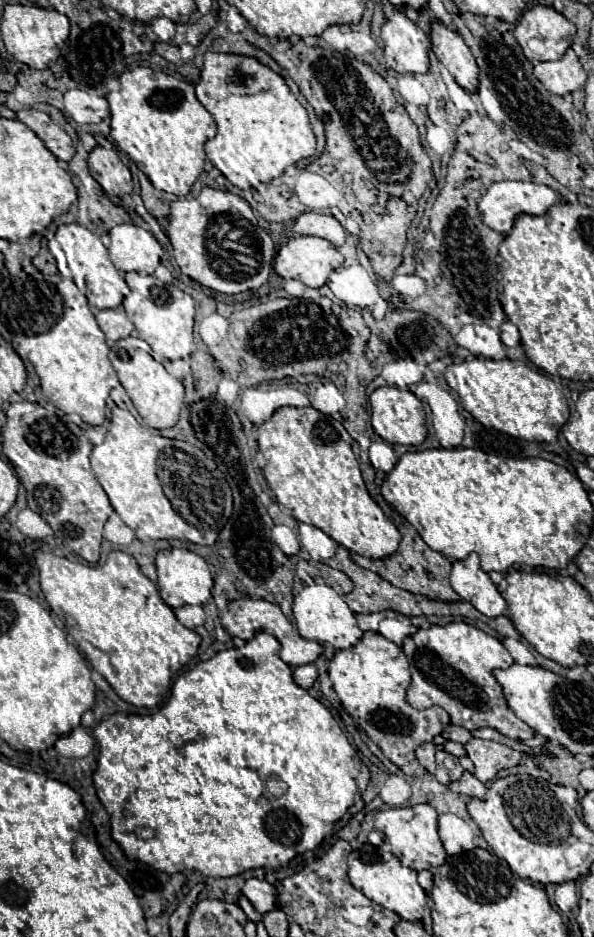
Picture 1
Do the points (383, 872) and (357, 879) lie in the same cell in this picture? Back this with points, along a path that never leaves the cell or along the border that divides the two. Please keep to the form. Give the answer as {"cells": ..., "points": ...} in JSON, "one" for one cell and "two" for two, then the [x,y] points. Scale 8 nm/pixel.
{"cells":"one","points":[[374,882]]}

